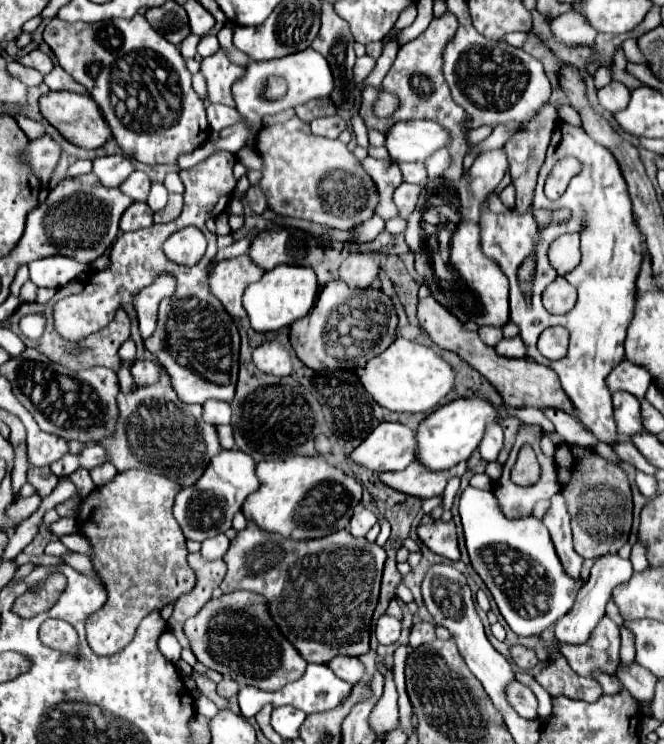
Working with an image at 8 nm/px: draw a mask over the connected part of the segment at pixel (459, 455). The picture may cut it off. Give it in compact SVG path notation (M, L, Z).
M455 399L435 409L415 429L415 441L419 441L419 449L415 451L415 461L431 471L451 469L457 463L467 461L469 455L479 447L485 427L493 421L499 421L497 409L483 399Z

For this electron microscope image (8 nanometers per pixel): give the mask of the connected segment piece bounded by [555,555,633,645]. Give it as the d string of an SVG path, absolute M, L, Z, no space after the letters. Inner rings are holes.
M603 555L603 557L599 557L595 561L593 569L591 569L589 581L583 583L573 609L565 617L561 617L559 623L555 625L555 639L559 643L565 643L565 645L581 645L581 643L585 643L589 639L591 631L597 627L599 619L605 615L605 605L611 599L611 591L615 589L615 585L629 581L631 575L633 575L631 561L625 561L619 555Z

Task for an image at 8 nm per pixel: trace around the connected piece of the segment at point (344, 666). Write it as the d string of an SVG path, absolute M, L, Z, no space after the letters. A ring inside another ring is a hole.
M333 657L331 663L327 663L327 667L339 675L343 681L355 685L365 677L363 671L363 663L357 657Z

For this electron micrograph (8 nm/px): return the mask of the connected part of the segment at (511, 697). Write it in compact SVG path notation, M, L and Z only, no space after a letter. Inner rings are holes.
M511 681L511 685L507 685L507 701L511 701L513 709L525 717L525 719L535 719L537 717L537 697L533 695L533 691L525 685L521 685L519 681Z

